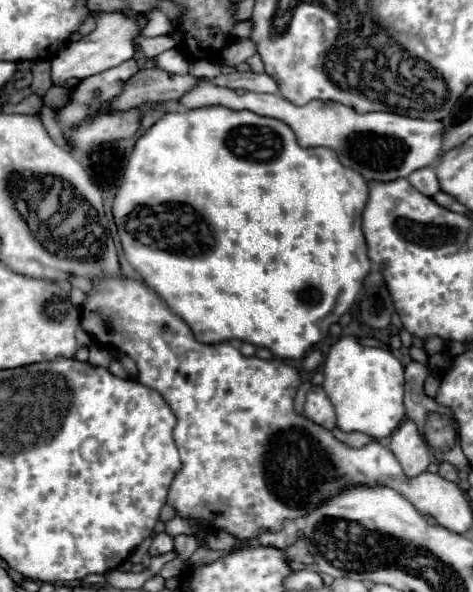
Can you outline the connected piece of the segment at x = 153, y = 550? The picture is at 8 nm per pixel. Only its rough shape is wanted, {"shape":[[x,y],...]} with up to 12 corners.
{"shape":[[163,531],[153,537],[151,555],[173,551],[173,537]]}

